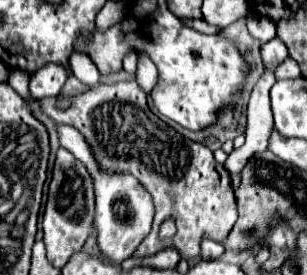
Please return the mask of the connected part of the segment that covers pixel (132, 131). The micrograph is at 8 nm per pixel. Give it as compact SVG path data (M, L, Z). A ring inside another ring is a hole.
M136 80L94 86L80 96L72 96L72 106L68 110L60 110L56 106L58 100L60 98L44 98L40 100L40 106L56 122L70 124L86 136L104 172L136 176L154 198L156 216L152 232L144 238L134 256L152 256L162 248L176 248L182 252L182 258L194 258L200 256L202 236L222 242L230 234L238 210L228 170L214 160L208 146L184 138L154 116L146 104L146 94ZM168 216L174 216L178 232L172 238L160 240L160 222Z

